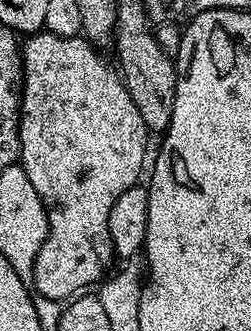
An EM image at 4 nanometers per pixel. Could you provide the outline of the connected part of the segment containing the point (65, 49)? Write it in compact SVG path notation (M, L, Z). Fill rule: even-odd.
M49 32L29 35L20 50L22 59L20 121L18 123L18 135L22 145L20 164L24 168L24 172L28 172L28 180L32 180L32 188L36 188L38 199L42 201L42 206L46 210L46 221L48 223L46 242L39 248L36 256L32 286L35 291L38 289L42 293L42 298L46 300L49 300L54 294L59 294L63 300L69 300L79 292L90 288L93 282L99 281L98 283L101 283L107 277L108 271L111 269L111 267L109 268L110 261L115 261L116 258L114 245L108 236L108 212L112 212L112 204L116 204L116 200L120 200L120 195L128 192L128 188L139 185L141 178L138 177L141 176L142 165L146 162L148 131L144 124L144 116L140 116L140 111L136 109L136 104L128 92L126 83L122 80L121 73L111 63L110 67L97 53L101 54L91 43L86 41L85 37L65 38Z

